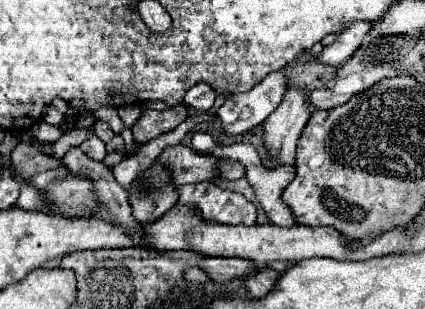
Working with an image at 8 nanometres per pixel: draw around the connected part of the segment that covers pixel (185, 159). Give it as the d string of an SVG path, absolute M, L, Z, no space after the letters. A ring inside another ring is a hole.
M181 144L165 148L157 160L171 170L177 186L219 178L219 158L217 156L199 154Z

